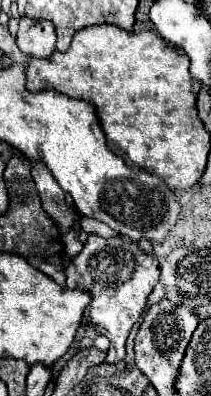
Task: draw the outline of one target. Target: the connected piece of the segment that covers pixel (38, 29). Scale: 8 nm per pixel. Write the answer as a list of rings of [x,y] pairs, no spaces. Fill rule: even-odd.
[[[22,17],[18,35],[16,35],[16,45],[26,57],[38,57],[44,59],[52,55],[56,49],[56,31],[50,21],[42,19],[30,19]]]

